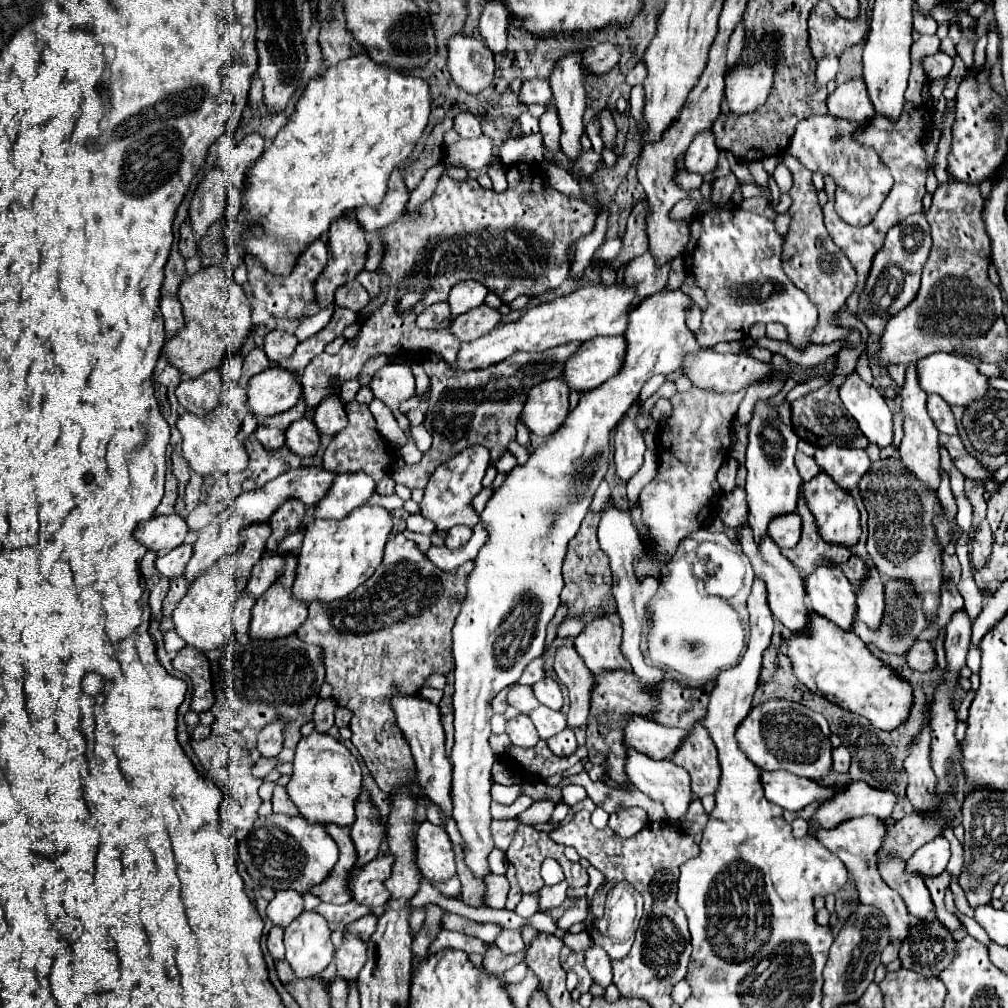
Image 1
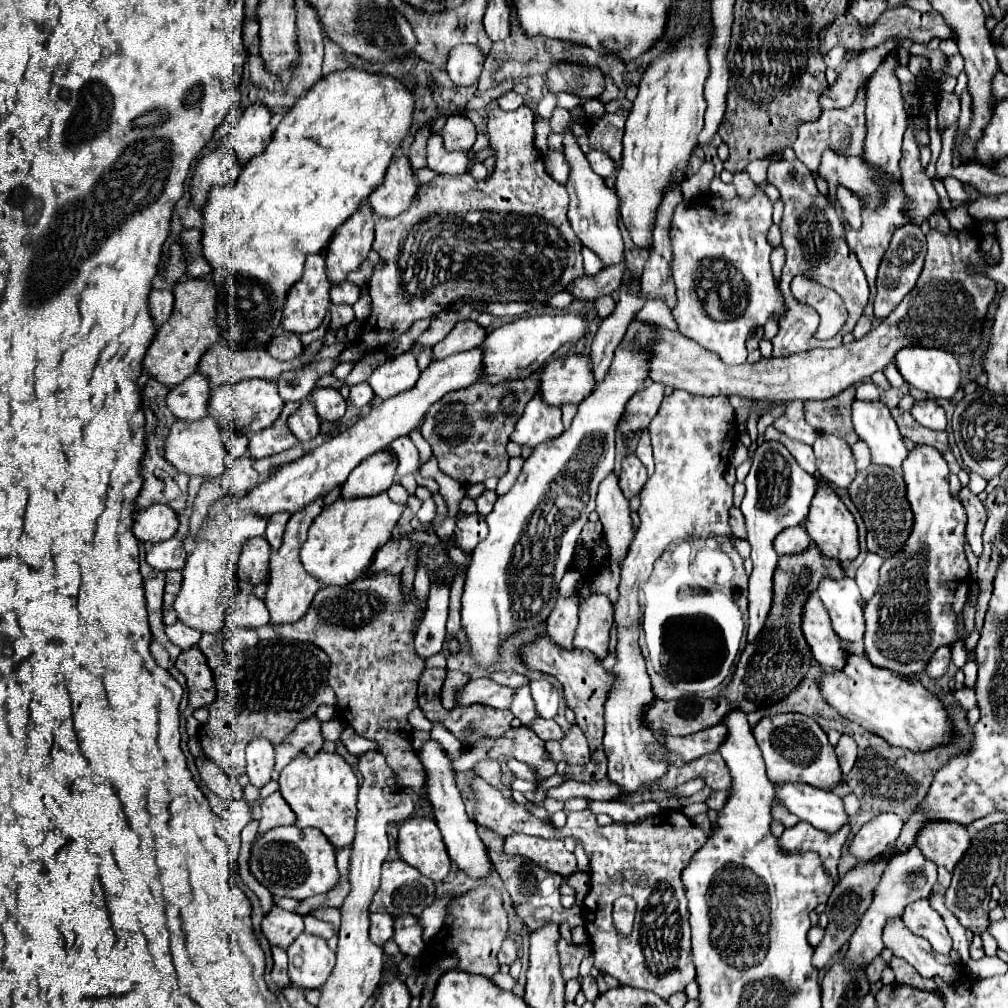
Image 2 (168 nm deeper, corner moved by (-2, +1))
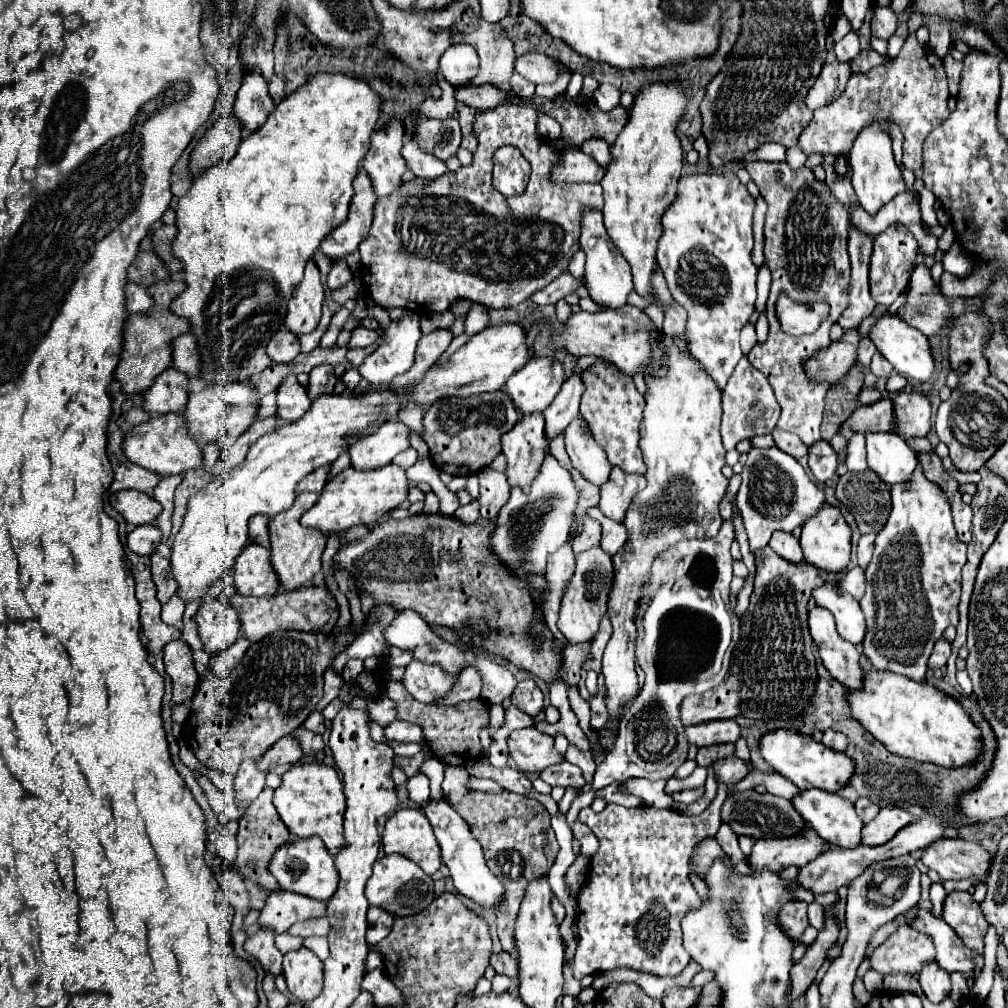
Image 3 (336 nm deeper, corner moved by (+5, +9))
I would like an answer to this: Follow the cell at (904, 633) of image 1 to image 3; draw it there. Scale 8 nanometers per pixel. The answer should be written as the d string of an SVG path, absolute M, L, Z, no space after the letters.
M917 464L917 470L913 470L913 478L909 478L909 490L905 490L905 486L891 486L891 498L893 510L885 528L877 534L873 560L865 570L867 590L861 602L867 620L867 634L861 646L863 654L871 660L873 668L903 674L919 682L925 678L927 660L931 656L935 640L943 636L947 626L957 626L957 606L961 598L961 568L967 562L967 544L963 544L955 534L947 494L935 482L925 478L921 464Z

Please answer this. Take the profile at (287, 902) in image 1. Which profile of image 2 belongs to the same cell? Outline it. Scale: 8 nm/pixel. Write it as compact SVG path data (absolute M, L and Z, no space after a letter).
M272 908L262 920L262 934L270 946L288 948L304 932L304 922L296 912L286 912L282 908Z

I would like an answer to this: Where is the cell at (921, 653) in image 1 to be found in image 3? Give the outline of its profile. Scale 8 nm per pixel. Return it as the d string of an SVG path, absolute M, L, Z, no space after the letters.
M937 640L935 642L935 648L933 648L933 654L929 658L929 668L935 670L935 668L943 668L947 664L947 658L951 654L951 644L947 640Z

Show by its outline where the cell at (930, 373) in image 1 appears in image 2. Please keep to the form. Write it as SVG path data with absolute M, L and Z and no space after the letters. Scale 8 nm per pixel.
M908 346L908 348L902 348L902 350L898 350L894 354L894 364L898 366L902 378L910 386L926 392L930 398L952 398L954 392L960 390L960 368L958 368L958 362L946 350L924 348L924 346Z

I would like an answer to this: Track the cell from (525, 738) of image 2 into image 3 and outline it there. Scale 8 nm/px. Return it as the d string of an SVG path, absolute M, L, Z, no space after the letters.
M535 726L515 730L509 734L507 744L515 766L525 774L539 774L547 766L561 762L561 756L553 748L553 738Z

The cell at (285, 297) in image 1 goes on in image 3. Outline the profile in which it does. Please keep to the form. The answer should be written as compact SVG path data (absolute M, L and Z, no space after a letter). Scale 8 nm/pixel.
M309 260L305 266L305 278L293 290L293 298L289 300L289 306L287 306L287 316L285 316L287 330L295 334L313 330L321 318L323 294L325 294L325 288L321 282L319 268L313 260Z

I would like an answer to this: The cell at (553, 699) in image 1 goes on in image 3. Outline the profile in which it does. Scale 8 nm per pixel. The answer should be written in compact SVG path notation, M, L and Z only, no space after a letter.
M527 678L517 684L511 696L511 704L529 716L537 716L543 710L543 692L533 680Z

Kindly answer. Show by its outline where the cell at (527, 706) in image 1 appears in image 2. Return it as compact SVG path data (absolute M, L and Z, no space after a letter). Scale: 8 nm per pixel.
M476 678L466 682L456 694L456 706L470 706L470 704L484 704L494 708L508 708L512 700L512 690L500 684L494 684L488 678Z

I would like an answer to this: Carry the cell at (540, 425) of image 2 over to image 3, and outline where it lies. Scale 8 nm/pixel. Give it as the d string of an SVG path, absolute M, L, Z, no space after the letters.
M523 414L517 426L503 434L501 442L507 456L509 484L519 486L523 492L527 492L539 472L543 454L547 450L543 414Z

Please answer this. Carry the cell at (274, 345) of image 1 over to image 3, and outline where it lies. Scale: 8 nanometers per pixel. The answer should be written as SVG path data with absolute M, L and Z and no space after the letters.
M281 328L267 344L267 356L275 362L291 362L299 354L299 340L293 332Z

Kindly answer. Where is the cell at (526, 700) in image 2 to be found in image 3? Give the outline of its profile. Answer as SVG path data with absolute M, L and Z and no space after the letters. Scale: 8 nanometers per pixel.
M475 658L473 666L483 674L481 698L485 702L503 704L503 700L507 700L513 694L517 680L503 664L497 664L489 658Z

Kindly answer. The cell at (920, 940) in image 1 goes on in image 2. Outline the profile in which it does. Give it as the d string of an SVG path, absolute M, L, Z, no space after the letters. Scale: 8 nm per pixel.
M894 958L890 962L890 968L896 974L896 984L906 984L906 986L912 986L912 988L918 988L918 990L930 990L930 992L942 994L938 990L936 982L928 982L926 978L922 980L920 974L916 974L916 970L912 970L912 966L908 966L908 962L904 962L902 958Z

